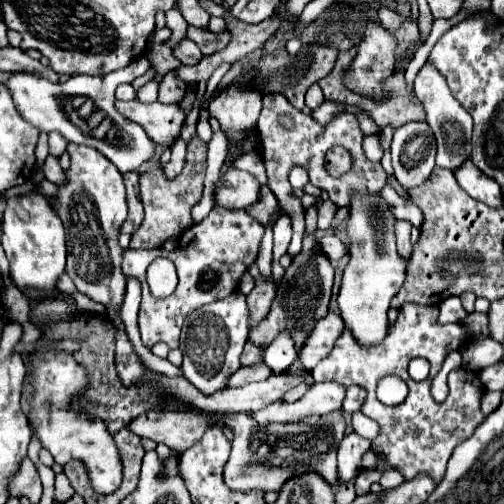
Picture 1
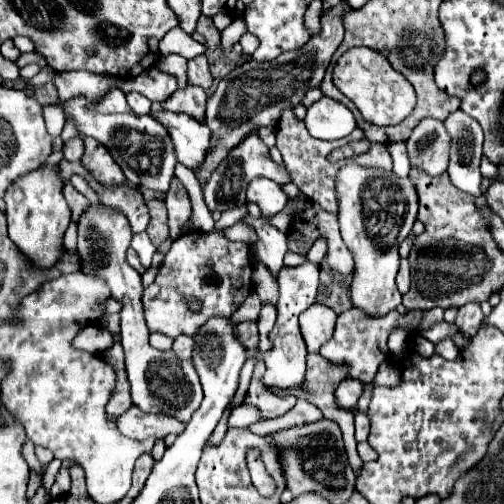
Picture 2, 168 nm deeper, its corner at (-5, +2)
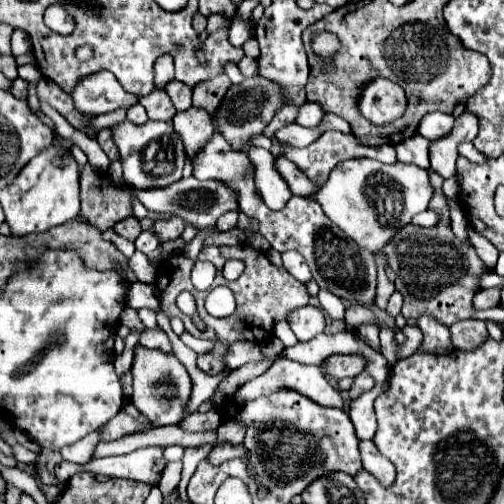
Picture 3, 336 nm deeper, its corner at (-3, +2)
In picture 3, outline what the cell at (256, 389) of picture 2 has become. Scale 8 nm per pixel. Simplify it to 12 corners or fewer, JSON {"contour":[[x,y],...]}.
{"contour":[[225,420],[217,428],[219,442],[239,444],[245,426],[237,420]]}

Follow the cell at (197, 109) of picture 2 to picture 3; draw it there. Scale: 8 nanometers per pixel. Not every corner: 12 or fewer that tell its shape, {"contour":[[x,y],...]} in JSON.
{"contour":[[203,108],[173,116],[187,156],[211,138],[215,126]]}

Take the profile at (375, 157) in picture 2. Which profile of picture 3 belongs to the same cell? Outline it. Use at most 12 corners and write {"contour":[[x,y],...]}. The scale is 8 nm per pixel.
{"contour":[[325,132],[307,148],[283,156],[321,188],[349,158],[397,162],[393,146],[363,148],[353,134]]}

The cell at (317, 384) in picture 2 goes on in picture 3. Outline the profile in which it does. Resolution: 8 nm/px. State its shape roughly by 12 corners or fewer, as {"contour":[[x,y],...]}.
{"contour":[[333,354],[319,368],[327,378],[341,380],[363,372],[357,354]]}

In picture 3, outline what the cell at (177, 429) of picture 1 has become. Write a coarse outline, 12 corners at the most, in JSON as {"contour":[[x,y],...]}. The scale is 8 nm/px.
{"contour":[[127,404],[103,426],[103,440],[151,430],[151,422]]}

